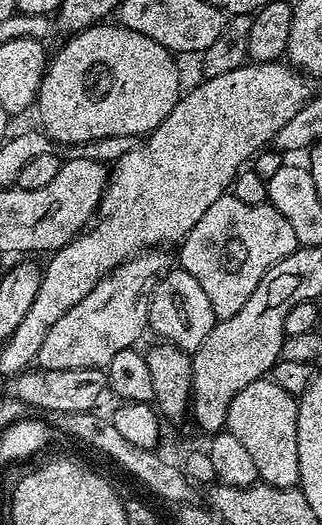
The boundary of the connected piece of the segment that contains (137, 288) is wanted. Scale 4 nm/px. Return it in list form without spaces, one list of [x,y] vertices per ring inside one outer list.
[[[160,247],[148,249],[124,260],[101,277],[85,297],[67,310],[43,338],[36,363],[51,370],[76,368],[108,369],[119,350],[134,347],[149,328],[149,293],[174,267],[175,260]]]

